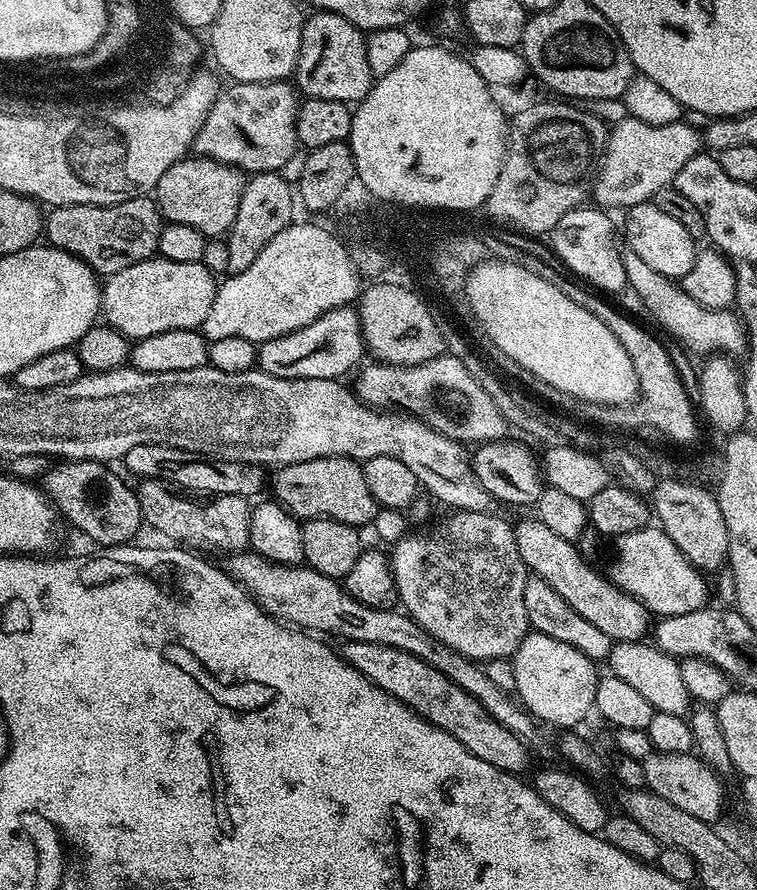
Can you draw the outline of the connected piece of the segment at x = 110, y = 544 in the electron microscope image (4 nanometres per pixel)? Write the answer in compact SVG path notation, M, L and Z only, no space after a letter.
M64 460L57 463L57 466L49 467L48 471L42 477L42 487L48 498L56 505L57 511L61 517L64 516L80 532L85 532L96 544L101 544L101 549L119 548L133 543L132 540L139 534L140 528L144 524L140 503L136 497L133 485L128 485L129 481L125 479L119 471L111 472L107 463L99 460Z

